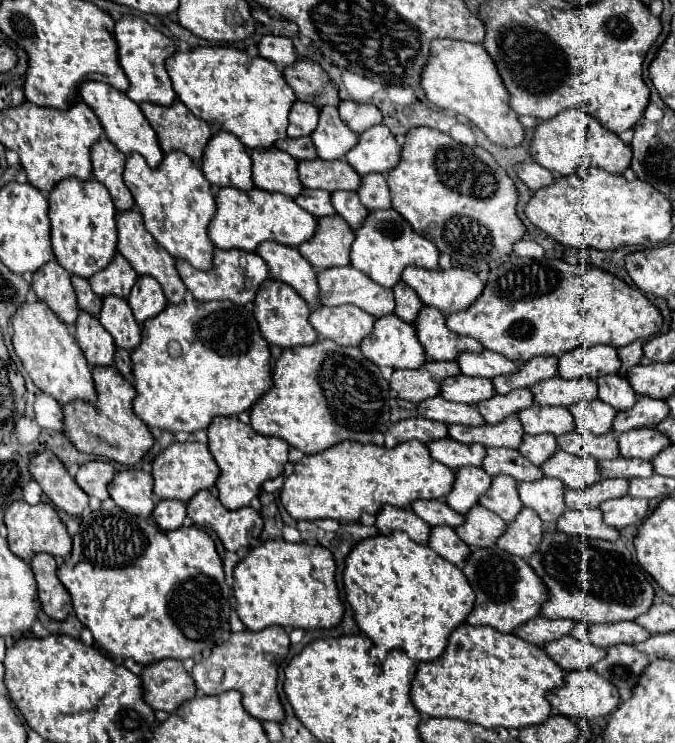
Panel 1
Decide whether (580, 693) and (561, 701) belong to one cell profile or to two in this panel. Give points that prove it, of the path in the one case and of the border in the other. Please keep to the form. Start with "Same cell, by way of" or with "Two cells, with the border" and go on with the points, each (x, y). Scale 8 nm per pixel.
Same cell, by way of (570, 698)

